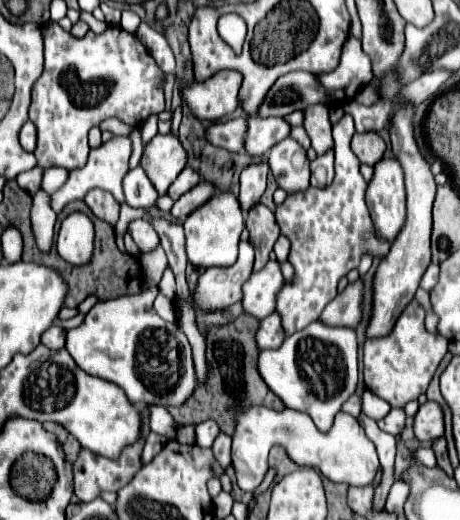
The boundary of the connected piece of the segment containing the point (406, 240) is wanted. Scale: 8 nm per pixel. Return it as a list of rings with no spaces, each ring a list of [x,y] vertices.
[[[399,106],[391,120],[391,144],[393,154],[401,162],[405,172],[405,192],[407,192],[407,220],[401,228],[401,234],[391,244],[389,254],[379,262],[377,272],[373,276],[373,308],[371,308],[371,320],[367,324],[365,338],[383,338],[391,334],[397,318],[401,316],[401,310],[413,300],[415,290],[419,288],[419,280],[423,272],[427,270],[431,262],[431,250],[429,250],[429,238],[431,238],[431,210],[435,200],[437,184],[433,180],[433,174],[429,170],[429,164],[421,156],[417,142],[413,138],[413,126],[411,126],[413,108]]]

